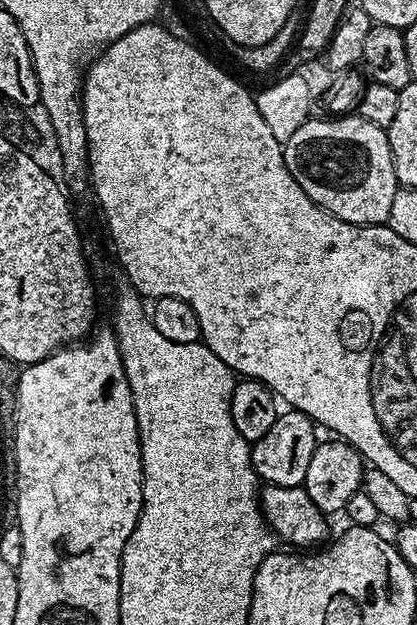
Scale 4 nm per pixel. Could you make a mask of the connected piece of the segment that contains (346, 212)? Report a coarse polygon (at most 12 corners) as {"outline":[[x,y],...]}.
{"outline":[[308,118],[283,144],[317,206],[386,224],[397,190],[386,130]]}

